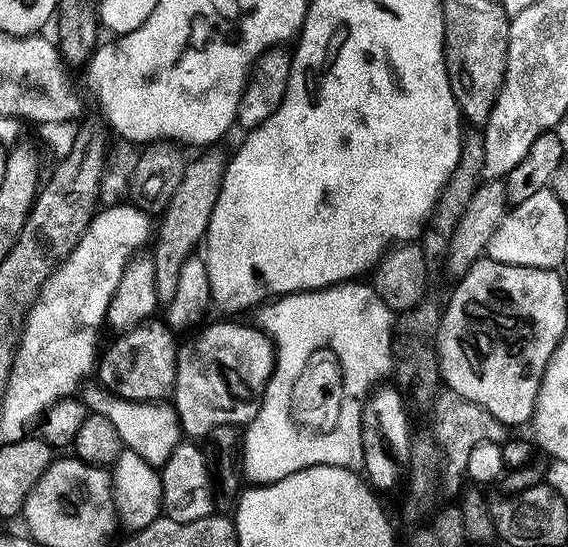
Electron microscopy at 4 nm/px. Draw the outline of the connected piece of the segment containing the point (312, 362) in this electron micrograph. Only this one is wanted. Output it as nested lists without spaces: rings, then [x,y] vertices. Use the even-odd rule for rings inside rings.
[[[346,282],[334,284],[332,288],[319,288],[315,292],[295,292],[292,296],[282,296],[272,302],[266,302],[256,309],[256,323],[262,332],[270,337],[275,345],[275,363],[273,377],[265,388],[265,395],[261,398],[261,409],[257,416],[247,425],[243,432],[243,455],[240,457],[240,466],[243,476],[250,485],[273,484],[277,480],[287,478],[304,468],[311,466],[339,466],[340,468],[360,469],[365,463],[363,458],[363,442],[361,441],[361,410],[370,395],[371,387],[382,383],[386,375],[390,375],[393,367],[393,329],[395,327],[395,313],[379,298],[379,294],[368,283]]]

